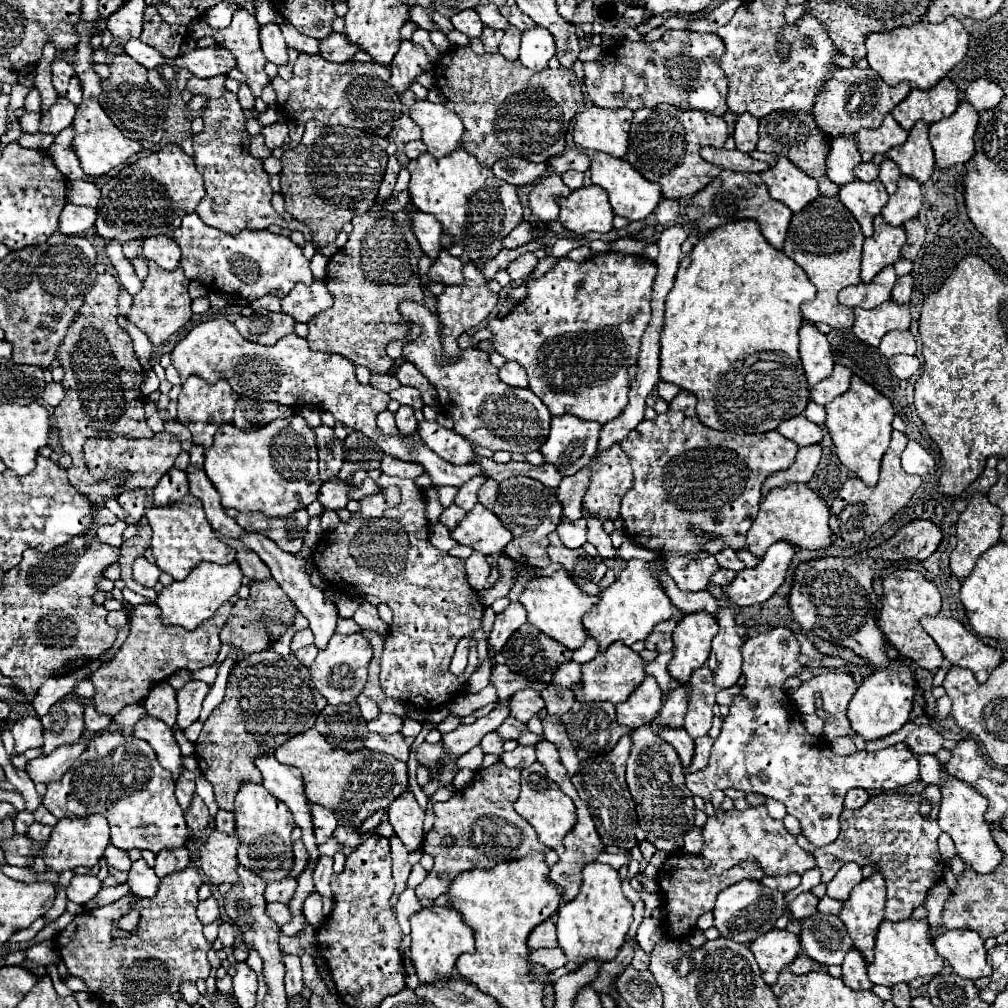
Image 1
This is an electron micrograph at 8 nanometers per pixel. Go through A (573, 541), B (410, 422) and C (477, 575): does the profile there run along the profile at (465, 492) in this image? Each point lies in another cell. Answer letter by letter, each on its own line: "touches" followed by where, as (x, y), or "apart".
A: apart
B: apart
C: apart

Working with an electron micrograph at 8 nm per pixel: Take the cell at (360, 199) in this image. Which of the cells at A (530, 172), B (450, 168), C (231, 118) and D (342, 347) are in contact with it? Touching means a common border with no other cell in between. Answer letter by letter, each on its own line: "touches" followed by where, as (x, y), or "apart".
A: apart
B: apart
C: touches (306, 226)
D: touches (363, 212)

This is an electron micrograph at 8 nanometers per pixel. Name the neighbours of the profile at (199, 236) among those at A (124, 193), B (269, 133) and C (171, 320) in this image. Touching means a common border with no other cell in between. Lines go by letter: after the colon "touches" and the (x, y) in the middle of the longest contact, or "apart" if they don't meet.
A: touches (181, 221)
B: apart
C: touches (184, 274)

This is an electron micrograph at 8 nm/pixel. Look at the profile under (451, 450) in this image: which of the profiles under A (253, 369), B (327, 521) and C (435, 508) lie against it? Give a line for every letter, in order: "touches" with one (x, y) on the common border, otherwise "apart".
A: touches (444, 458)
B: apart
C: apart

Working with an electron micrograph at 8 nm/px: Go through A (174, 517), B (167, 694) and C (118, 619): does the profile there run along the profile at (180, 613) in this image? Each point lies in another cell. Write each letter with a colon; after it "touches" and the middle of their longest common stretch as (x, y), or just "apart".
A: touches (200, 562)
B: apart
C: apart

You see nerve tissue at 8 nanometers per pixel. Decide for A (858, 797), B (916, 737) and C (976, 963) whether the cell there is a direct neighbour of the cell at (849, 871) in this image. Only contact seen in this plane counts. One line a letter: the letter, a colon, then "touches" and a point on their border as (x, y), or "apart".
A: apart
B: apart
C: apart

